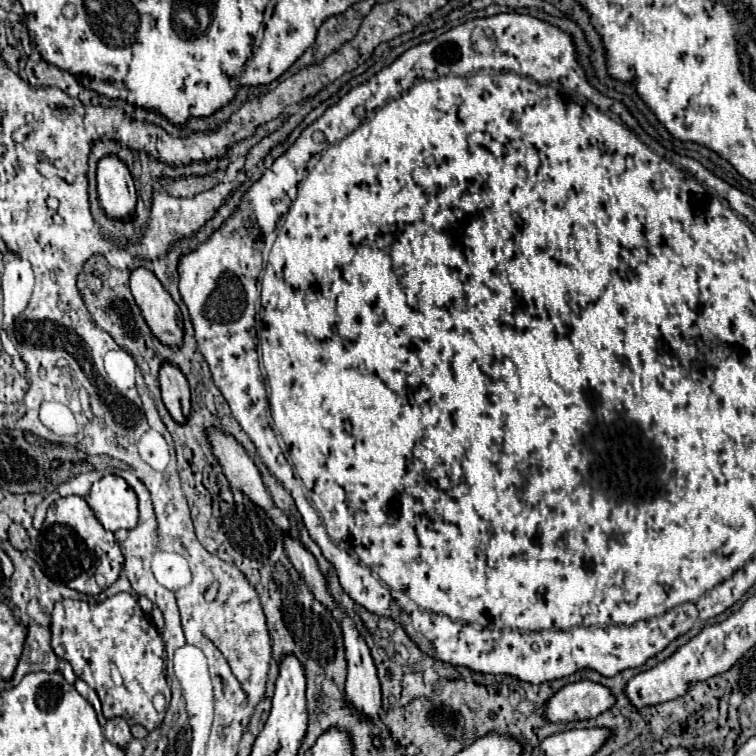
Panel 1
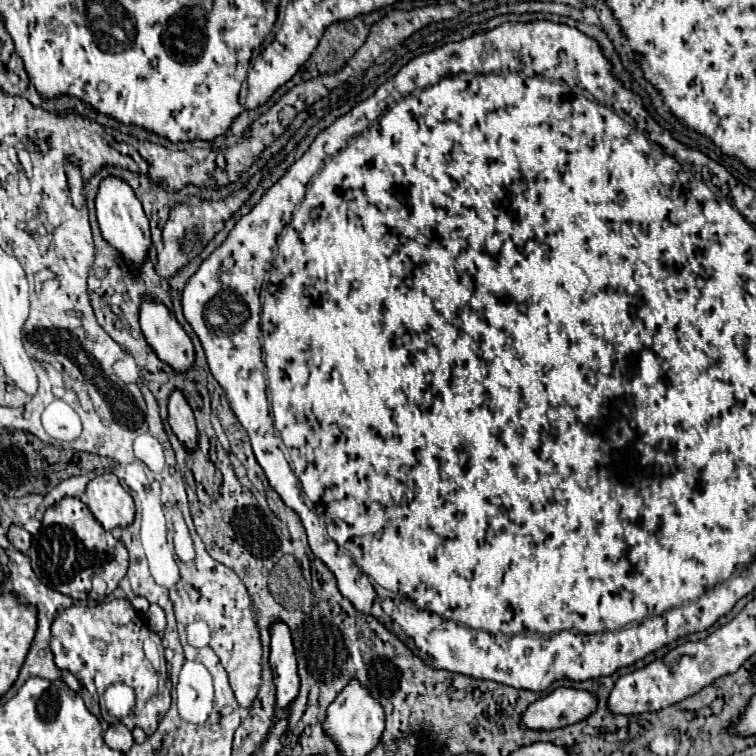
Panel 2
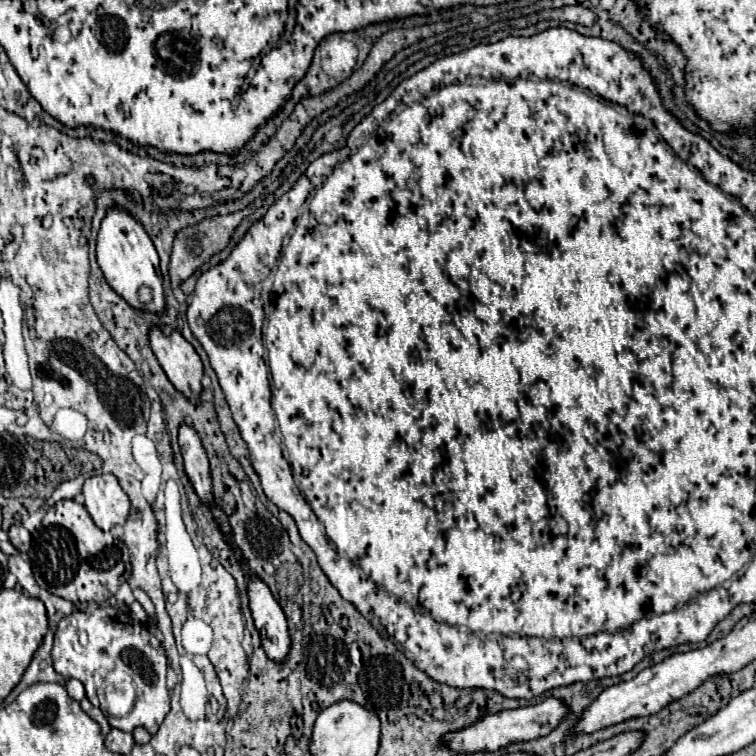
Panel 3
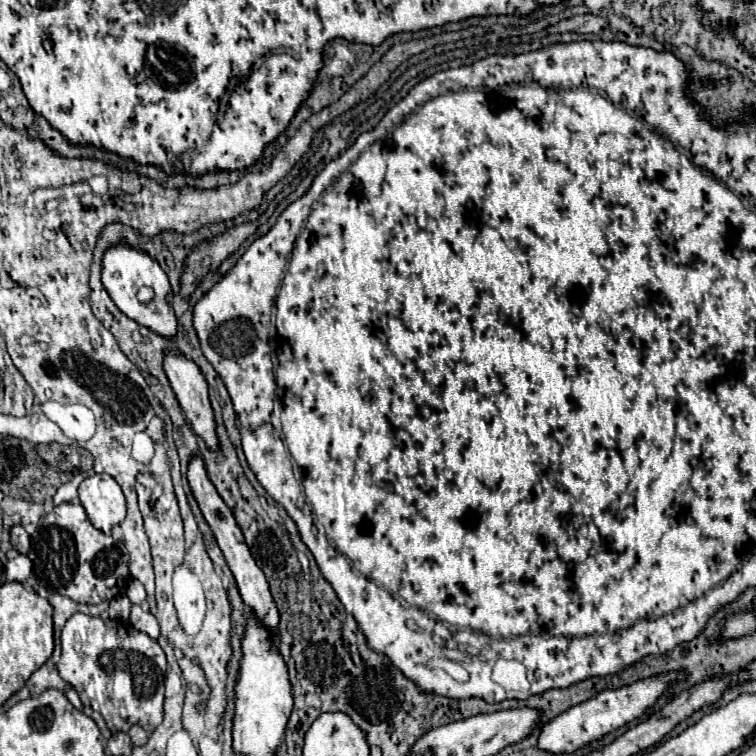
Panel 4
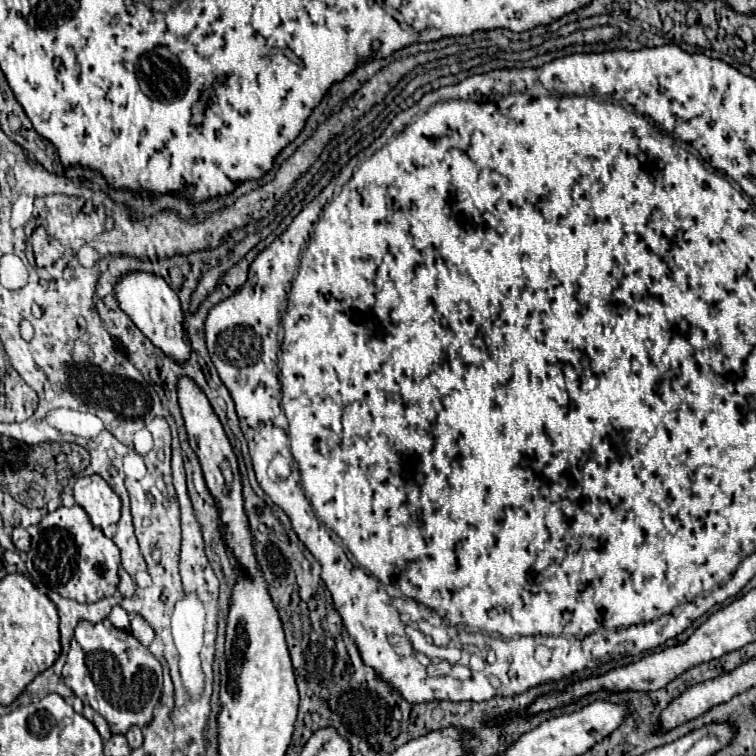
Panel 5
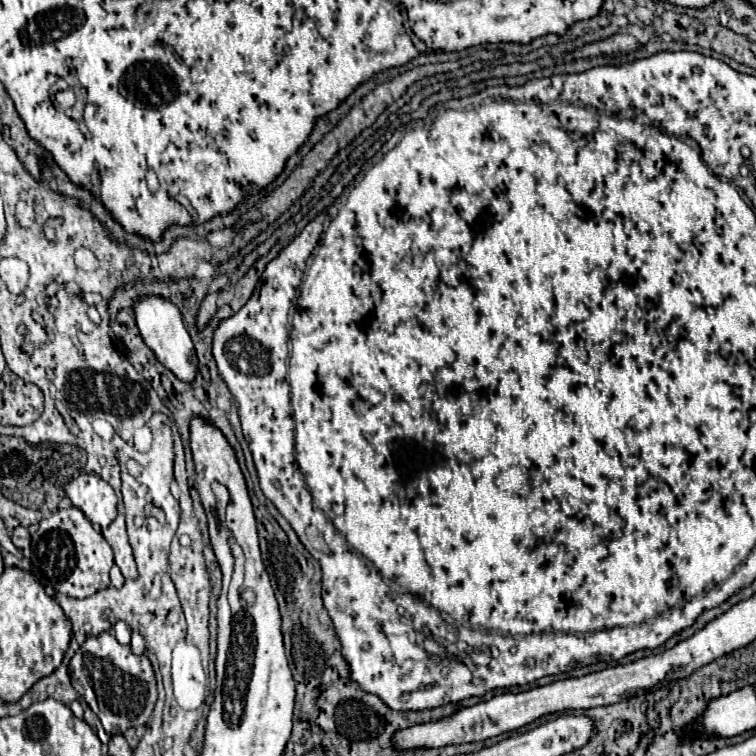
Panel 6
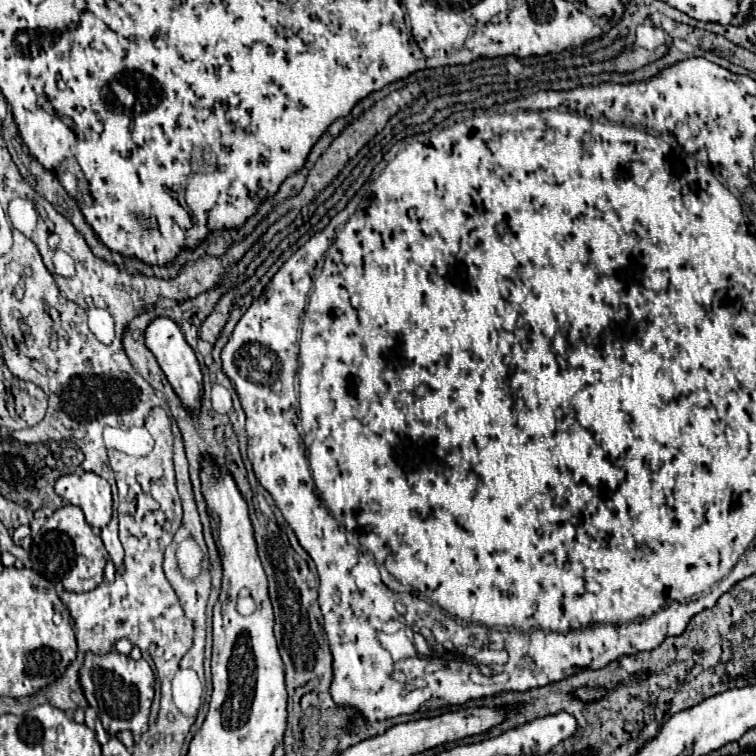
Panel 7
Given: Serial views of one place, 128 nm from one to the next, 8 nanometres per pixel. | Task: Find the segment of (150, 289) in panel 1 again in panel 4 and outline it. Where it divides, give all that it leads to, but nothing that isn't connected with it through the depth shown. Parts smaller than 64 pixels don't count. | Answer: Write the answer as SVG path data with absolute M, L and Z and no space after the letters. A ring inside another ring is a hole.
M164 352L164 372L172 384L172 390L182 406L182 410L186 412L186 416L190 418L192 430L204 440L204 444L208 444L208 448L216 448L218 440L216 440L216 420L214 420L214 412L208 400L208 384L200 372L200 368L196 366L194 360L186 358L180 352Z

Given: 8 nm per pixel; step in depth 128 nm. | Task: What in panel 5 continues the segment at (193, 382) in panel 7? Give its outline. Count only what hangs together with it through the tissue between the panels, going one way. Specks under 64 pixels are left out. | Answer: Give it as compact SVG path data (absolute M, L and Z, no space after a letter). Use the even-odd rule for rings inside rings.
M128 272L116 282L114 292L120 308L142 330L142 334L152 340L152 344L156 344L164 354L172 356L176 362L188 360L190 340L184 330L180 300L178 300L178 294L164 282L162 276L150 274L150 272Z

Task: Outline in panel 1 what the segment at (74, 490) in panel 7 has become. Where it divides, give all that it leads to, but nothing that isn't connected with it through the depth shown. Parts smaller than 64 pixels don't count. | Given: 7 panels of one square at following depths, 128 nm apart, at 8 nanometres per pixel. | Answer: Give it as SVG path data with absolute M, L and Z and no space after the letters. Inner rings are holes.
M106 474L100 478L86 496L86 502L94 510L100 524L110 532L120 528L130 530L138 524L136 494L120 476Z

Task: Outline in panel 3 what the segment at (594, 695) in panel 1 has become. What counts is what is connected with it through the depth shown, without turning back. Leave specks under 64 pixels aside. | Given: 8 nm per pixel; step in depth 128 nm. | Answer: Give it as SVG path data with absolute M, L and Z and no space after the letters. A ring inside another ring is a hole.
M550 696L538 704L532 704L532 706L502 710L498 714L488 714L488 716L480 718L476 724L468 726L456 734L446 734L444 740L452 750L456 750L460 754L470 754L470 752L480 752L480 750L496 752L512 742L522 742L522 740L526 742L526 740L534 740L534 738L550 734L568 716L568 712L570 712L570 708L564 700Z

